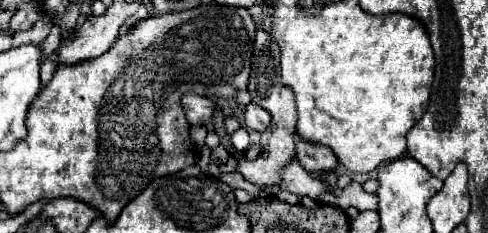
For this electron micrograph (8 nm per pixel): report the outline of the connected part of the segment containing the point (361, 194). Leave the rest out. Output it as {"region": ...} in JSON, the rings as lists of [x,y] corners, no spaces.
{"region":[[[350,182],[340,196],[326,194],[326,196],[318,198],[316,202],[320,204],[336,204],[336,206],[342,208],[342,210],[348,208],[348,206],[354,206],[354,208],[358,208],[358,210],[376,210],[376,208],[378,208],[376,196],[364,192],[358,182]]]}

